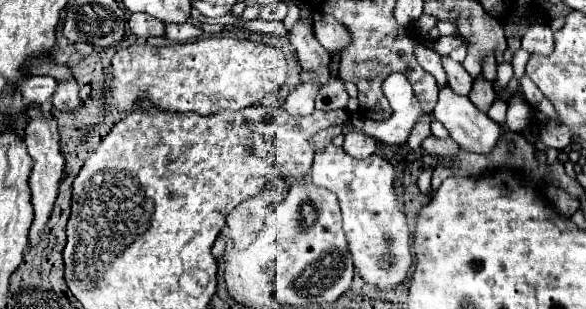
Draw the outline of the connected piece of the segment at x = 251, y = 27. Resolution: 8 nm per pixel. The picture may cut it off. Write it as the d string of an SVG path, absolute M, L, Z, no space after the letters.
M245 20L243 26L251 32L267 32L267 34L279 34L283 36L285 34L285 28L283 28L283 22L269 22L269 20Z

